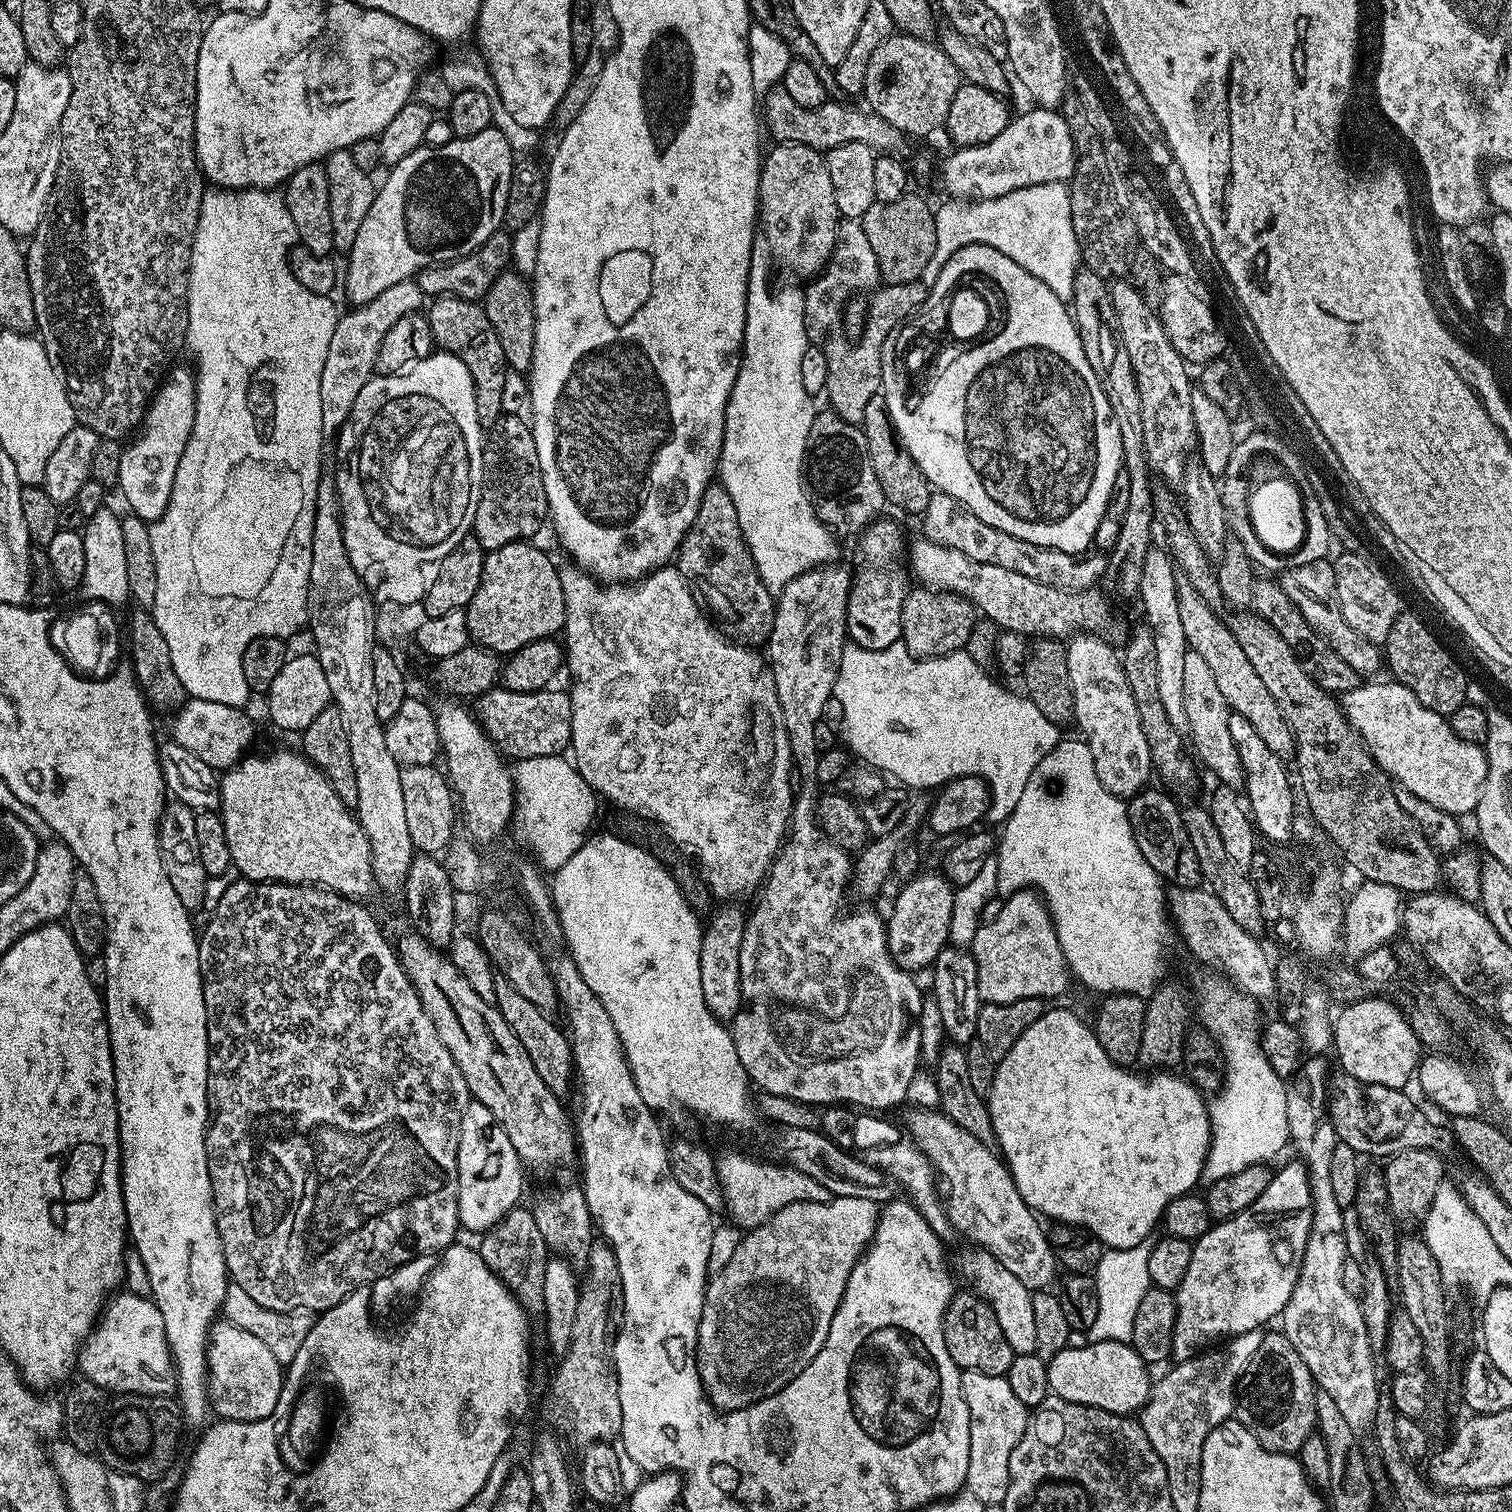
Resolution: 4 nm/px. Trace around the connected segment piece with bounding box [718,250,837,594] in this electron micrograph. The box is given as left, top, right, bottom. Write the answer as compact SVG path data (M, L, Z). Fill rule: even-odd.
M753 251L748 275L744 347L740 372L724 415L724 445L720 451L718 480L734 501L734 510L738 510L738 526L742 526L742 534L762 582L769 592L779 594L803 572L835 561L837 557L836 540L832 537L835 535L816 516L802 475L810 426L818 411L817 405L812 405L814 398L806 386L802 386L802 354L810 347L804 325L804 288L772 289L772 264L773 257L767 251Z

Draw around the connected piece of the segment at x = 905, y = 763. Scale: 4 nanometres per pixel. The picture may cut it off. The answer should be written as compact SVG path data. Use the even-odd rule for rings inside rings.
M897 642L891 644L886 650L862 650L855 646L845 647L844 652L840 655L840 669L836 675L836 686L834 689L835 703L840 703L840 712L844 715L844 732L842 728L842 740L849 744L857 752L859 759L866 764L883 773L885 777L899 782L908 790L932 790L937 786L943 786L949 780L957 776L979 776L980 779L988 783L988 788L992 792L992 805L988 807L986 817L987 823L1003 825L1005 820L1011 815L1018 800L1022 795L1022 790L1026 788L1026 782L1034 773L1035 767L1042 762L1046 754L1050 754L1055 749L1057 743L1062 739L1061 729L1034 702L1029 700L1027 695L1011 692L1008 688L1003 688L996 680L991 680L986 673L980 669L980 664L974 657L968 653L968 650L947 653L944 656L930 657L928 659L916 659L907 652L903 644Z

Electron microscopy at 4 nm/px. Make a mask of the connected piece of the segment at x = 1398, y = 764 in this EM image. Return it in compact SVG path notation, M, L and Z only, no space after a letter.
M1376 682L1361 683L1354 691L1343 693L1342 707L1345 716L1352 712L1348 720L1356 720L1353 726L1367 742L1370 754L1376 759L1378 766L1388 773L1389 777L1394 778L1395 783L1406 786L1406 790L1418 794L1418 798L1430 802L1430 806L1438 806L1438 810L1446 814L1464 818L1467 812L1468 815L1475 813L1488 773L1488 758L1483 747L1458 738L1451 723L1434 710L1422 706L1422 702L1418 702L1418 698L1404 684L1372 683Z

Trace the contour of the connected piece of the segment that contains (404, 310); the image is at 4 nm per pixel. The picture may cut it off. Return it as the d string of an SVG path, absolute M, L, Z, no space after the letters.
M415 279L403 280L394 286L386 286L378 298L353 307L339 317L334 326L334 338L330 338L330 346L326 354L326 366L322 366L322 426L325 433L336 434L348 421L354 402L358 402L358 394L362 386L372 379L376 372L378 350L382 346L382 338L386 338L386 330L398 322L406 314L417 311L425 303L426 297L416 285Z

